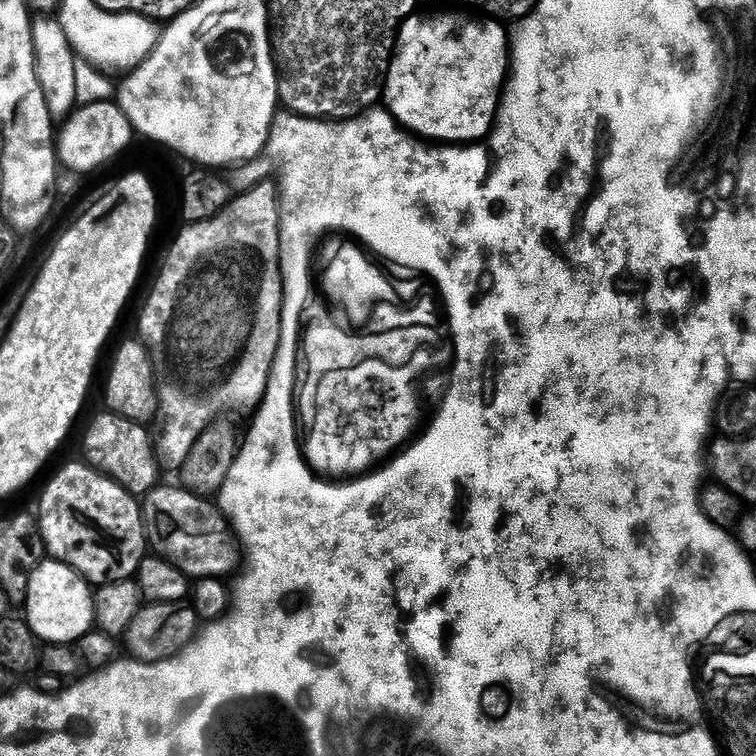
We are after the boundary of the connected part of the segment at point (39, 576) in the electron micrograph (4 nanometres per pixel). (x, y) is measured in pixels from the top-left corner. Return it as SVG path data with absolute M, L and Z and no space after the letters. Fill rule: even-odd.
M45 558L34 571L28 583L28 597L22 605L30 631L44 644L72 646L88 634L94 624L92 614L93 589L70 566Z

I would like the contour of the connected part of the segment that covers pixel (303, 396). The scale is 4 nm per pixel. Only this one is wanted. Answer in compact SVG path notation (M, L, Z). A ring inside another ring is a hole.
M322 355L322 370L302 370L302 383L298 388L298 424L302 429L302 455L309 468L320 478L356 478L387 461L397 450L413 439L412 431L420 420L420 388L412 380L404 380L404 388L392 388L396 376L382 364L356 364L342 368L334 358ZM392 392L396 404L404 412L392 416Z

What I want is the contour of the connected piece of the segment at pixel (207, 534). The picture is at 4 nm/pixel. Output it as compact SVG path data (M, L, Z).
M157 486L143 497L142 511L151 551L159 559L171 562L185 578L196 582L212 577L224 578L235 562L237 565L238 546L234 533L211 499L196 496L180 486Z

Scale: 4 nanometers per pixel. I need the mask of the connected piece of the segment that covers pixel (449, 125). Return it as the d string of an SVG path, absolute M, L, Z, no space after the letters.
M436 12L433 16L409 16L400 25L392 64L388 68L388 75L384 77L382 104L401 128L417 137L427 138L444 146L463 146L485 135L486 128L480 123L493 119L492 107L499 105L500 94L504 90L510 67L509 29L501 21L487 14L464 12Z

